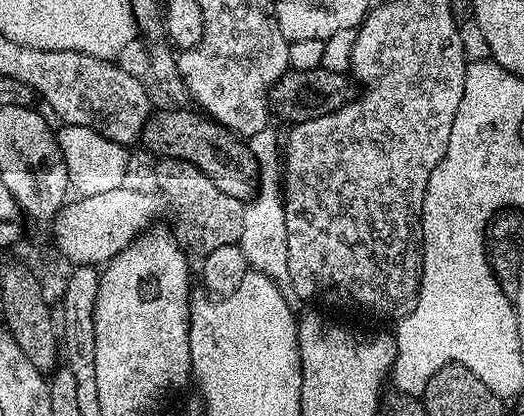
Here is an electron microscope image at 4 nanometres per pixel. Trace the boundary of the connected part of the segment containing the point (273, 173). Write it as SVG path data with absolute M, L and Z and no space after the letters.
M268 126L249 136L247 147L257 161L258 178L254 198L243 206L244 219L241 222L241 237L238 245L244 254L247 266L264 273L283 292L290 291L288 273L287 221L284 198L284 159L282 139L275 126Z

